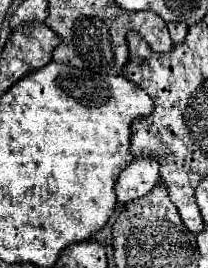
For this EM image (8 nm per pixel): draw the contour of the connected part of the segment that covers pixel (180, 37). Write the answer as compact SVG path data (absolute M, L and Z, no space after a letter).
M172 22L172 24L168 24L168 30L170 30L170 36L172 36L172 42L174 44L180 44L186 38L188 26L184 26L182 22Z

